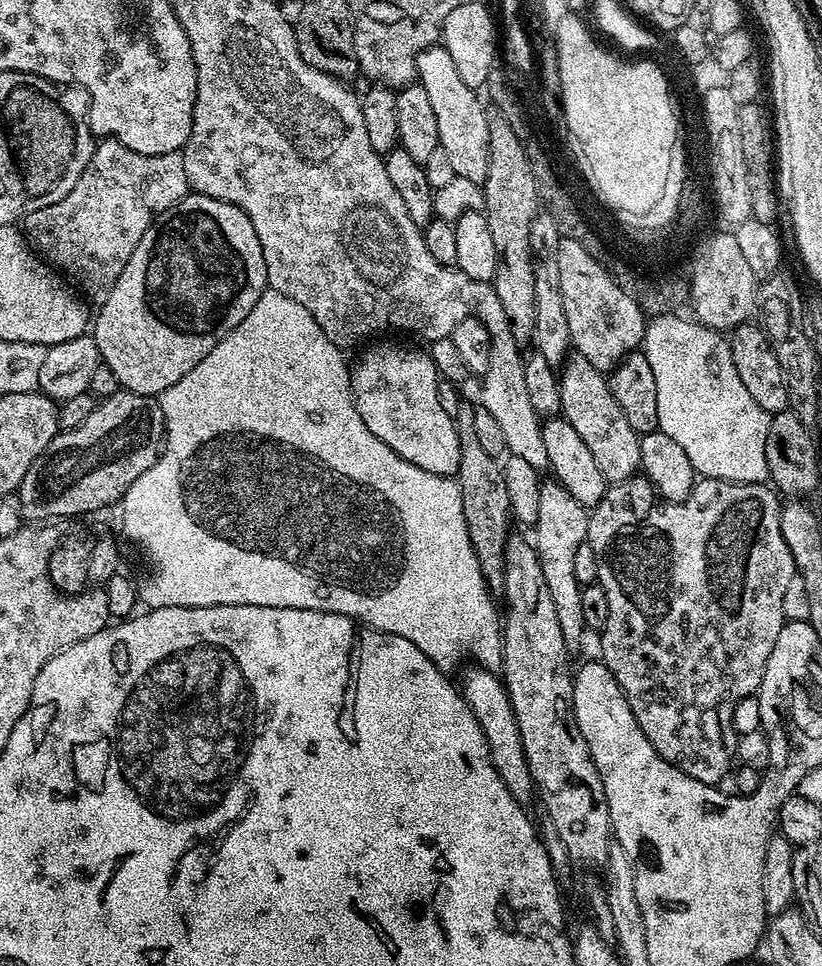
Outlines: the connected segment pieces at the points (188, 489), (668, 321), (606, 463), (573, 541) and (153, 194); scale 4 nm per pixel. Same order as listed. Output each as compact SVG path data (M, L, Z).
M267 287L264 289L262 298L258 298L258 302L254 302L254 310L250 310L250 314L246 314L246 318L242 318L242 322L238 322L238 326L234 326L234 330L230 330L230 334L226 334L226 338L222 338L222 342L218 342L218 346L214 346L214 350L210 350L210 354L206 354L206 358L202 358L202 362L198 362L198 366L194 366L194 370L190 370L190 374L186 374L186 378L182 378L182 382L170 386L170 390L162 393L159 402L164 415L166 443L161 451L160 459L154 462L154 466L150 466L150 470L146 470L146 474L142 474L142 478L138 478L138 482L134 482L134 486L130 486L130 490L126 490L124 499L118 505L118 512L120 511L124 515L125 534L137 540L138 543L148 546L148 554L156 563L156 570L152 577L145 584L139 585L139 603L141 605L148 604L144 606L149 609L169 608L170 606L205 608L206 606L234 606L237 604L238 606L262 606L273 610L297 608L303 612L333 612L348 616L361 625L376 629L377 632L398 634L409 642L414 642L414 646L418 646L418 650L422 650L422 654L426 654L426 658L430 658L430 662L434 662L441 670L449 670L448 668L454 667L467 652L480 663L477 665L488 670L499 669L502 664L502 616L498 611L497 603L495 606L492 602L493 593L479 568L474 546L471 545L466 518L463 517L462 494L459 492L457 481L450 476L430 474L426 470L414 466L414 462L406 462L406 458L394 454L394 450L390 450L390 446L386 446L386 442L382 442L382 438L362 440L362 432L366 430L366 422L362 422L362 414L358 414L356 409L356 403L352 397L350 364L349 361L344 361L344 356L345 353L342 349L334 342L330 342L330 338L326 338L322 326L318 326L318 322L310 314L310 310L306 310L306 306L301 306L299 302L294 302L294 298L286 298L286 294L278 294L278 290Z
M653 316L650 323L644 329L642 351L644 357L648 359L650 366L654 370L654 383L658 386L659 431L666 433L670 438L674 438L674 442L678 442L678 446L682 446L682 450L686 450L686 458L690 458L690 462L697 474L709 480L733 480L743 484L765 483L769 479L768 467L766 466L766 434L768 433L770 413L762 410L762 406L758 406L758 402L754 402L754 398L750 398L750 393L746 390L742 378L738 378L738 370L734 370L732 351L728 349L728 340L721 333L715 332L713 328L708 328L692 318Z
M572 354L564 361L558 372L560 378L560 411L565 420L578 430L582 442L590 446L590 454L594 454L594 463L602 470L602 478L609 485L637 475L640 467L641 433L630 427L618 402L614 402L614 394L608 385L608 376L599 372L586 358Z
M548 478L541 483L534 547L542 566L542 578L546 578L546 590L550 590L550 599L554 601L554 611L558 614L558 626L562 626L562 634L568 642L576 642L586 628L583 622L582 585L574 578L574 553L578 551L578 546L587 541L589 515L589 509L574 502L574 498L555 479Z
M104 138L92 151L82 178L74 182L74 190L66 198L24 217L22 228L35 251L99 306L110 298L110 290L114 290L118 274L126 270L126 262L142 242L142 234L189 192L180 152L147 156L122 146L122 142Z

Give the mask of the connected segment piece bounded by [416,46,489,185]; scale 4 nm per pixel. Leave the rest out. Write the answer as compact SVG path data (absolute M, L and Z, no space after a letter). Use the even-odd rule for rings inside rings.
M433 46L422 50L416 59L416 72L419 83L423 84L430 97L434 115L438 121L438 138L440 148L446 150L446 158L450 158L450 166L454 166L454 174L474 183L483 185L488 169L488 118L480 105L477 89L466 86L450 54L442 46Z

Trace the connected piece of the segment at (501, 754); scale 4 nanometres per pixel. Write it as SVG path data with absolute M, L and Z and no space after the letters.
M488 670L476 671L480 672L468 672L464 676L464 701L470 706L474 718L478 718L478 726L482 726L482 734L488 743L488 756L492 760L492 765L496 767L497 774L502 778L506 790L510 790L515 800L527 801L528 791L531 793L534 785L508 691L504 689L503 679L499 675Z

